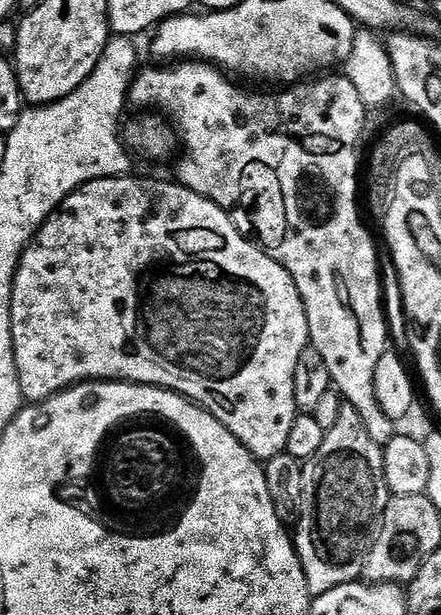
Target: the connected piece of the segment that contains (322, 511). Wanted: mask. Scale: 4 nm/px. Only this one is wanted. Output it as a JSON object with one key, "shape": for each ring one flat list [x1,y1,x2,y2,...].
{"shape":[[348,405,342,406,339,421,335,421,331,430,325,432,319,453,315,453,315,457,304,464,303,470,305,498,301,500,299,518,296,520,295,546,307,577,310,596,316,597,339,585,356,583,364,576,365,562,373,542,377,540,377,530,381,527,381,518,385,515,385,507,391,496,383,473,382,444,371,441,371,433,363,429,363,419]]}

